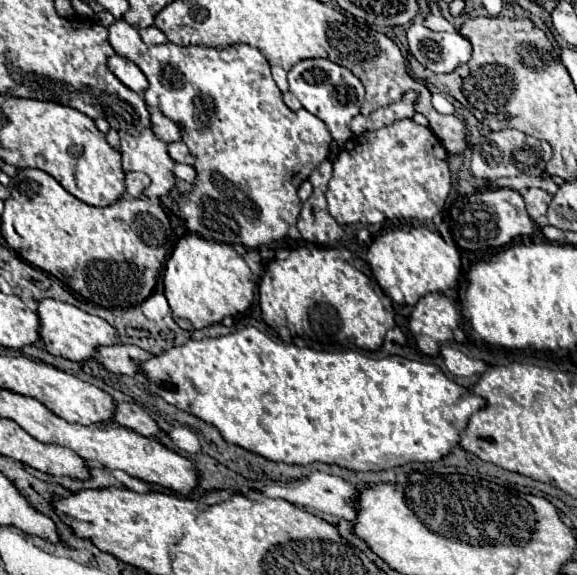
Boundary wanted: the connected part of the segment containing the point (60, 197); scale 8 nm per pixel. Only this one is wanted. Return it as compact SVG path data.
M30 168L20 170L12 178L10 197L4 201L1 215L1 233L7 246L20 254L22 260L56 276L68 288L102 308L140 306L152 294L162 266L174 246L170 220L160 204L150 204L142 198L124 198L106 208L88 206L70 192L66 192L50 174Z

